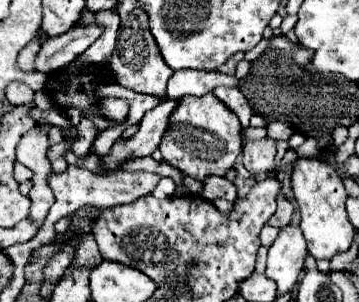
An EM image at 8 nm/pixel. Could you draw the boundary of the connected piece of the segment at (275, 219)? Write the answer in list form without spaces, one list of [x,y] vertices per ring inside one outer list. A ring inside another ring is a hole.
[[[279,195],[279,197],[277,197],[277,211],[271,215],[271,219],[269,219],[267,223],[273,225],[273,227],[285,227],[285,225],[291,223],[293,211],[295,211],[293,205],[291,205],[283,195]]]

